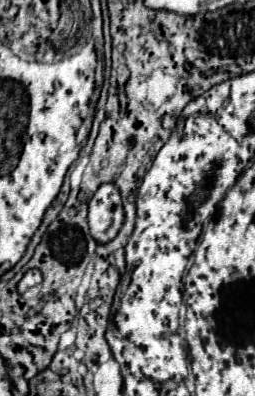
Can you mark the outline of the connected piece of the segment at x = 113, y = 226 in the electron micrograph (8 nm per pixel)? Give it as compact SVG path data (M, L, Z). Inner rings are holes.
M113 183L101 185L89 201L89 233L97 243L109 243L123 225L123 205Z

